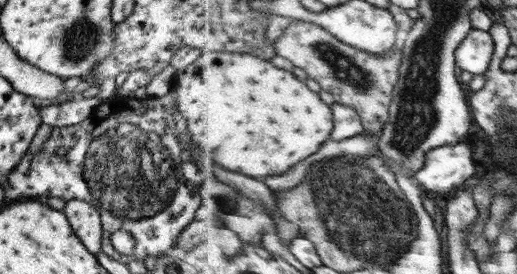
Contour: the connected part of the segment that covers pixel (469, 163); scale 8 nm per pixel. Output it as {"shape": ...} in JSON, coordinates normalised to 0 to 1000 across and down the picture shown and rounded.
{"shape":[[[899,511],[853,540],[839,540],[822,573],[822,609],[801,650],[822,690],[824,704],[843,719],[859,708],[874,715],[896,690],[915,650],[919,591],[911,533]]]}

